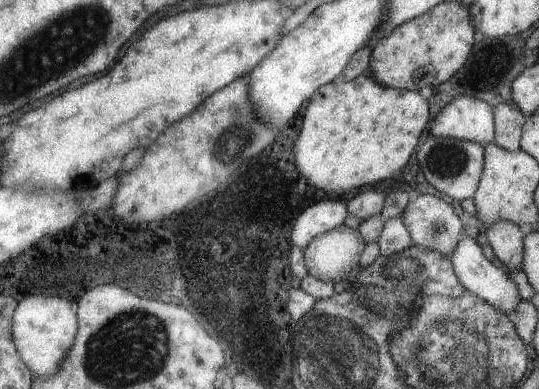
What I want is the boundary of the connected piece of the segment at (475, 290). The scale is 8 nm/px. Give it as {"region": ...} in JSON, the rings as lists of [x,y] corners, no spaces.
{"region":[[[466,236],[461,237],[449,259],[451,259],[451,264],[454,264],[454,271],[457,273],[458,280],[467,292],[486,300],[490,305],[507,314],[508,318],[513,316],[518,304],[522,302],[517,295],[517,286],[507,273],[485,258],[481,253],[480,246],[473,239]]]}

